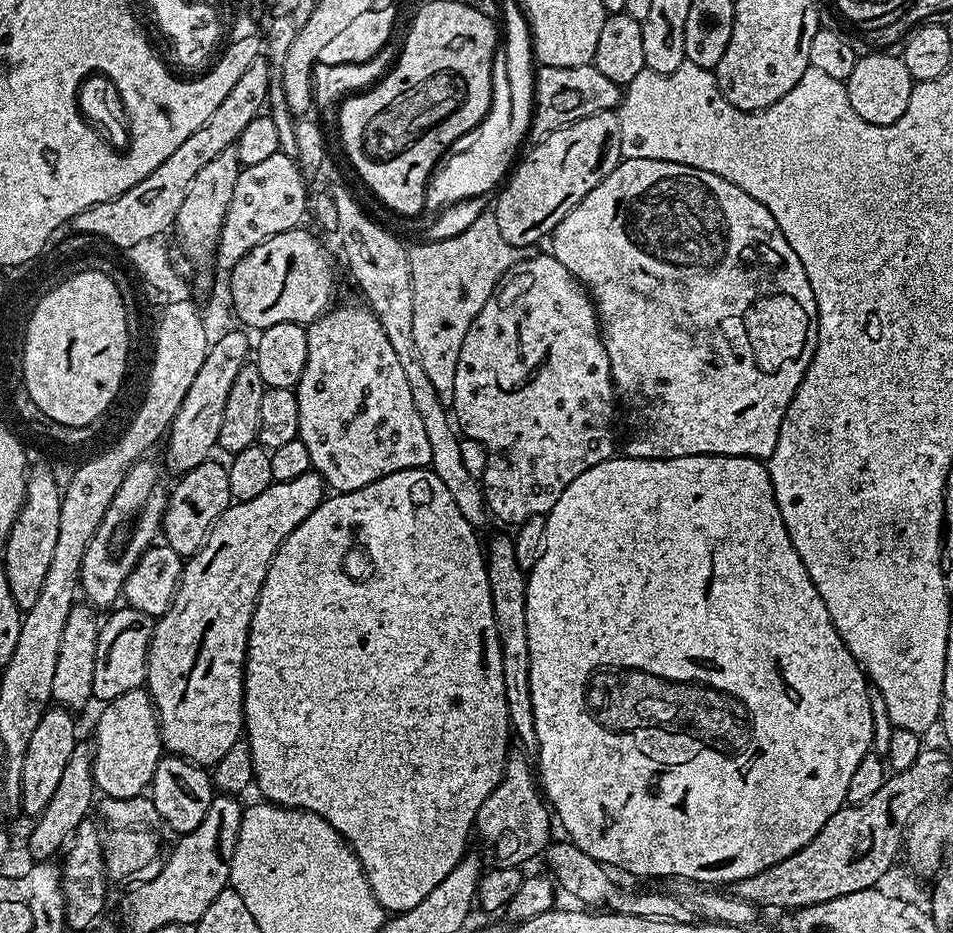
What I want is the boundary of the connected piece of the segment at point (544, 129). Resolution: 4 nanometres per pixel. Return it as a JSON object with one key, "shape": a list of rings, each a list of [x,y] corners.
{"shape":[[[583,64],[559,68],[540,66],[535,69],[535,100],[532,103],[532,123],[530,136],[533,141],[545,140],[554,130],[582,118],[590,118],[599,112],[613,111],[622,99],[621,85],[610,82],[596,65]]]}

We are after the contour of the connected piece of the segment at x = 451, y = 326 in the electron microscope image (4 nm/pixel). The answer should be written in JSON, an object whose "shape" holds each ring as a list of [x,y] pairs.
{"shape":[[[493,211],[476,217],[462,232],[442,240],[411,245],[408,251],[411,264],[411,285],[414,291],[414,342],[419,364],[433,383],[439,400],[445,407],[451,407],[453,400],[454,377],[457,373],[458,358],[461,356],[462,342],[474,318],[486,304],[503,277],[522,258],[521,249],[514,247],[502,238],[497,218]]]}

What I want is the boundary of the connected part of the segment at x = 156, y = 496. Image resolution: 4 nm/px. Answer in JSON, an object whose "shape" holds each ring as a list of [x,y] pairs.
{"shape":[[[141,458],[133,464],[132,469],[126,474],[126,478],[122,478],[122,484],[118,486],[118,492],[114,494],[98,530],[94,530],[94,538],[90,538],[90,546],[86,546],[86,554],[82,558],[78,588],[83,599],[91,604],[93,609],[111,609],[117,603],[115,600],[119,601],[121,599],[124,583],[130,574],[130,570],[134,570],[134,566],[142,558],[144,551],[153,547],[161,535],[164,511],[168,505],[170,492],[166,484],[164,488],[163,482],[160,481],[161,465],[156,464],[151,464],[148,458]]]}

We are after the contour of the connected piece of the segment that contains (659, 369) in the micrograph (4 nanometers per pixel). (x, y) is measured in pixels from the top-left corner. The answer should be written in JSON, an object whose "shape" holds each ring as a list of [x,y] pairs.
{"shape":[[[650,158],[621,159],[618,167],[558,226],[550,237],[551,255],[555,256],[574,279],[580,281],[592,298],[596,318],[600,322],[600,337],[604,340],[606,358],[610,358],[612,385],[616,387],[619,403],[628,407],[628,424],[632,433],[628,441],[623,441],[623,455],[636,460],[669,460],[679,456],[753,456],[756,460],[767,461],[778,446],[778,430],[782,418],[810,366],[814,360],[814,350],[818,342],[818,306],[816,289],[810,286],[808,272],[802,270],[800,256],[790,250],[790,242],[782,234],[774,214],[762,202],[750,198],[746,190],[734,186],[718,174],[698,170],[678,162],[651,160]]]}

